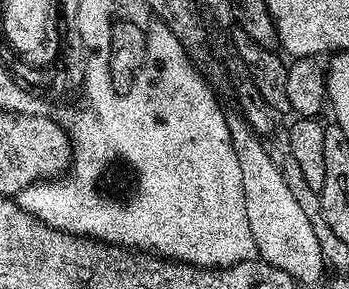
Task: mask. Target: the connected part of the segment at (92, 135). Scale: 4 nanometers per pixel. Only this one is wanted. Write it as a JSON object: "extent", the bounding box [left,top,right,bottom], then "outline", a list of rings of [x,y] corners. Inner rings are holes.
{"extent":[16,21,256,269],"outline":[[[161,21],[155,23],[155,27],[151,26],[146,33],[148,49],[144,57],[144,65],[140,69],[140,73],[136,73],[136,77],[130,83],[129,88],[121,92],[125,114],[120,128],[110,132],[107,126],[103,126],[103,123],[94,121],[94,125],[88,133],[80,133],[76,129],[70,130],[68,135],[72,144],[72,166],[68,173],[61,177],[43,179],[32,184],[31,187],[26,187],[17,195],[16,202],[30,215],[35,215],[41,223],[55,227],[57,231],[69,231],[83,237],[101,239],[104,243],[112,243],[123,249],[137,249],[142,253],[153,252],[159,257],[176,259],[180,263],[191,263],[193,267],[211,269],[231,267],[237,263],[242,263],[245,259],[255,258],[256,252],[252,229],[248,225],[248,212],[244,209],[244,185],[240,182],[240,161],[236,155],[236,149],[232,147],[228,133],[227,112],[222,111],[217,97],[214,96],[217,95],[215,90],[207,83],[203,72],[194,66],[194,61],[188,57],[188,53],[181,47],[180,41],[173,36],[168,25]],[[107,136],[114,140],[114,143],[106,143],[98,151],[98,142]]]}

